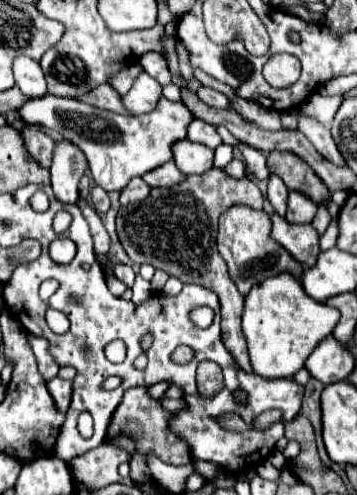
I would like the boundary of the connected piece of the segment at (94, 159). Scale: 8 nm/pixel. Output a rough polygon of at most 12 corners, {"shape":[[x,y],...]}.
{"shape":[[67,97],[27,101],[29,125],[87,155],[105,191],[173,159],[193,119],[160,98],[149,115],[113,115]]}

